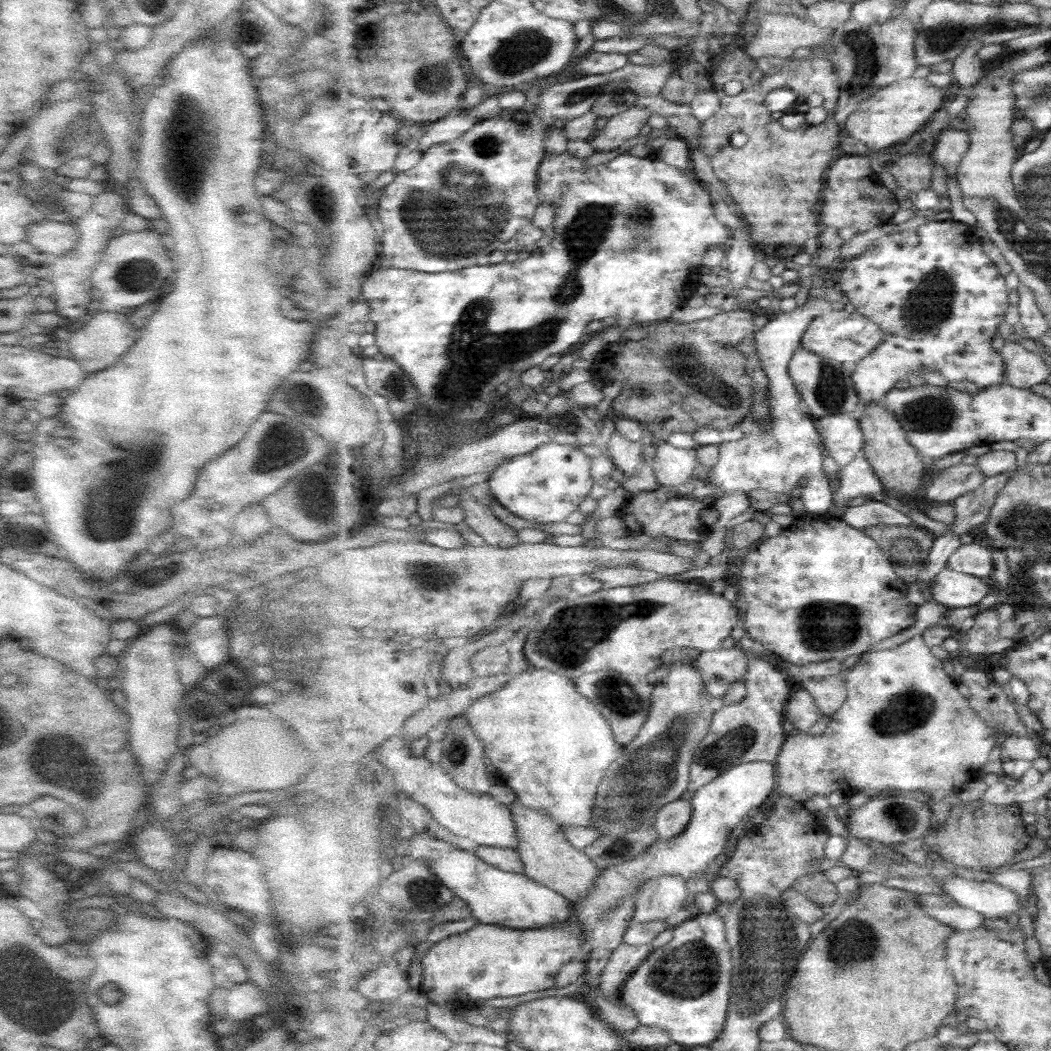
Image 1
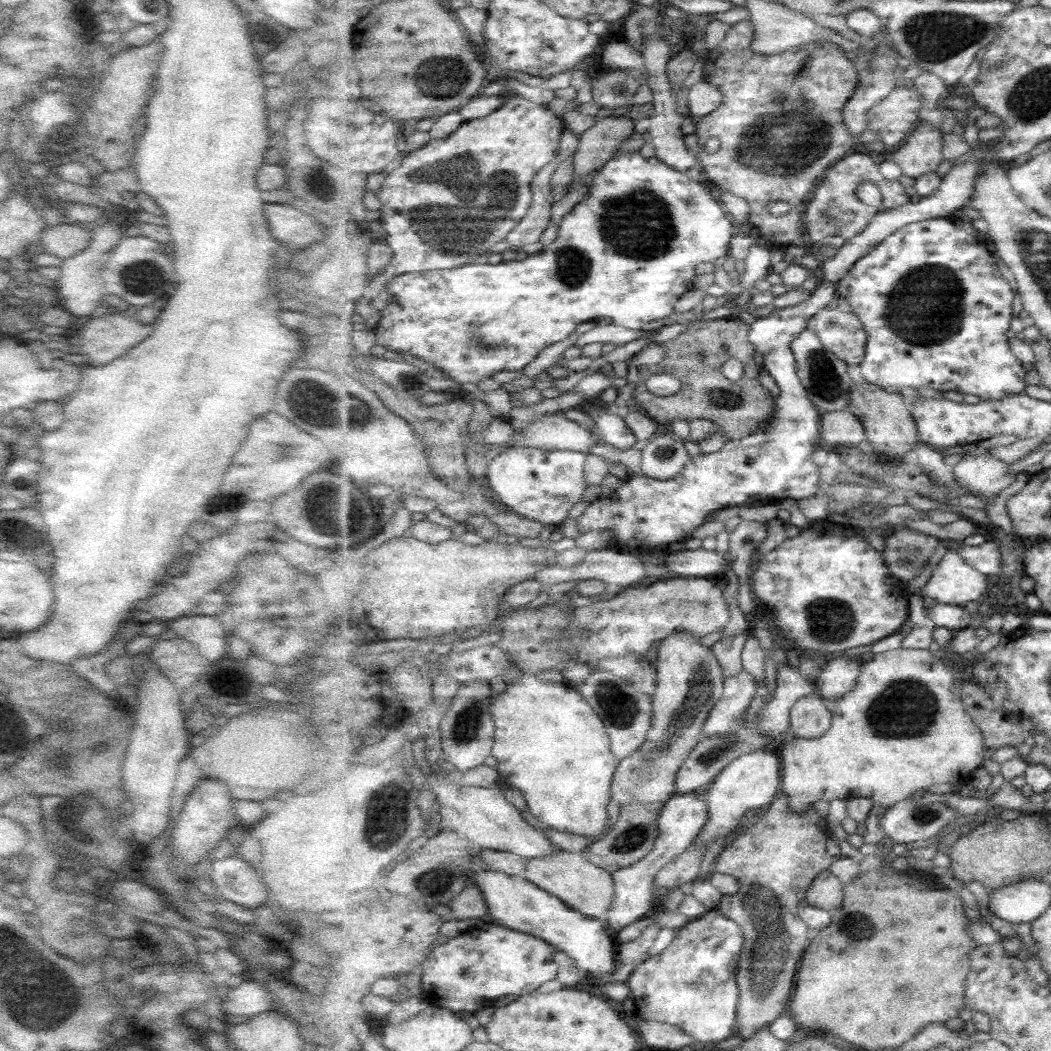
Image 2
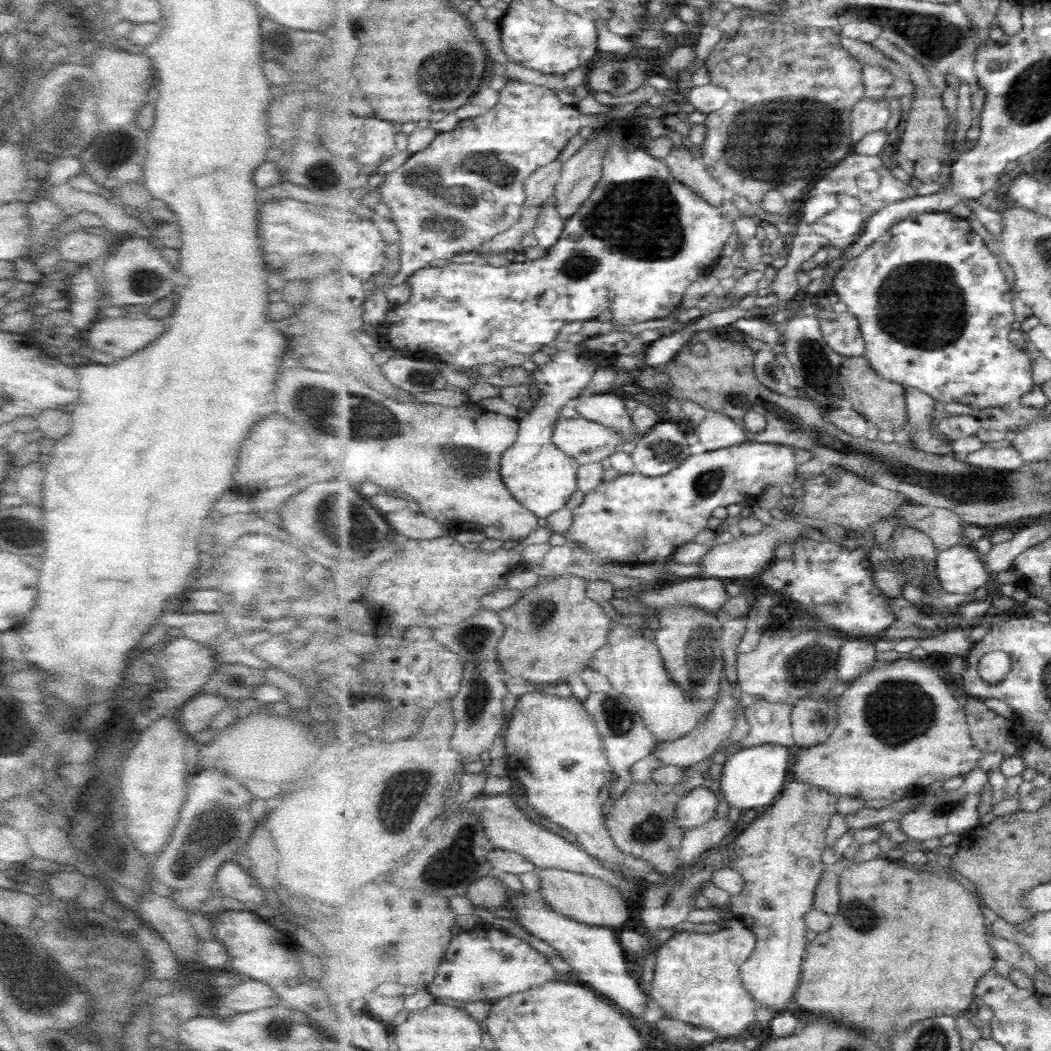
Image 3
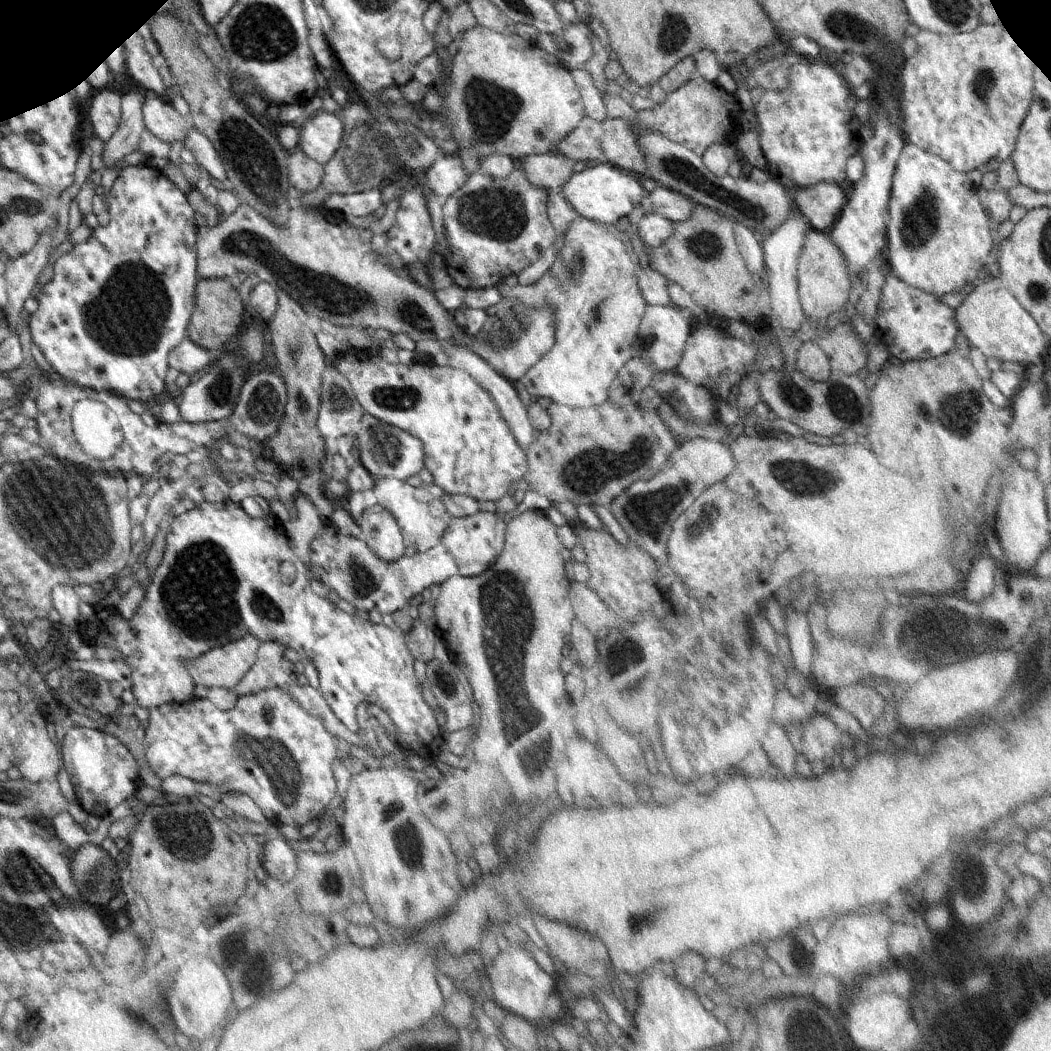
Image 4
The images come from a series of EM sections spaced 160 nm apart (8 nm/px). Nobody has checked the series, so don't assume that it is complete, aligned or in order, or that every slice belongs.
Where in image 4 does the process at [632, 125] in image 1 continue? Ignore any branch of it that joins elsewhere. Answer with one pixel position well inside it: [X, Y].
[223, 666]

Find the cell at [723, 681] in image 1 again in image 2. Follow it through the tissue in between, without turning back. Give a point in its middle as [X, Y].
[729, 650]

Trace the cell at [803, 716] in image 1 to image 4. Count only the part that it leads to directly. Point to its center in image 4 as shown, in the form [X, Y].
[550, 170]

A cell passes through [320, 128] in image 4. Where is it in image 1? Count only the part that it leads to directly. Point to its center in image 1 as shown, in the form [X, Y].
[954, 589]

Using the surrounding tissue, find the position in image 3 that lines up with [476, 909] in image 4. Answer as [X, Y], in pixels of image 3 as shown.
[227, 280]

